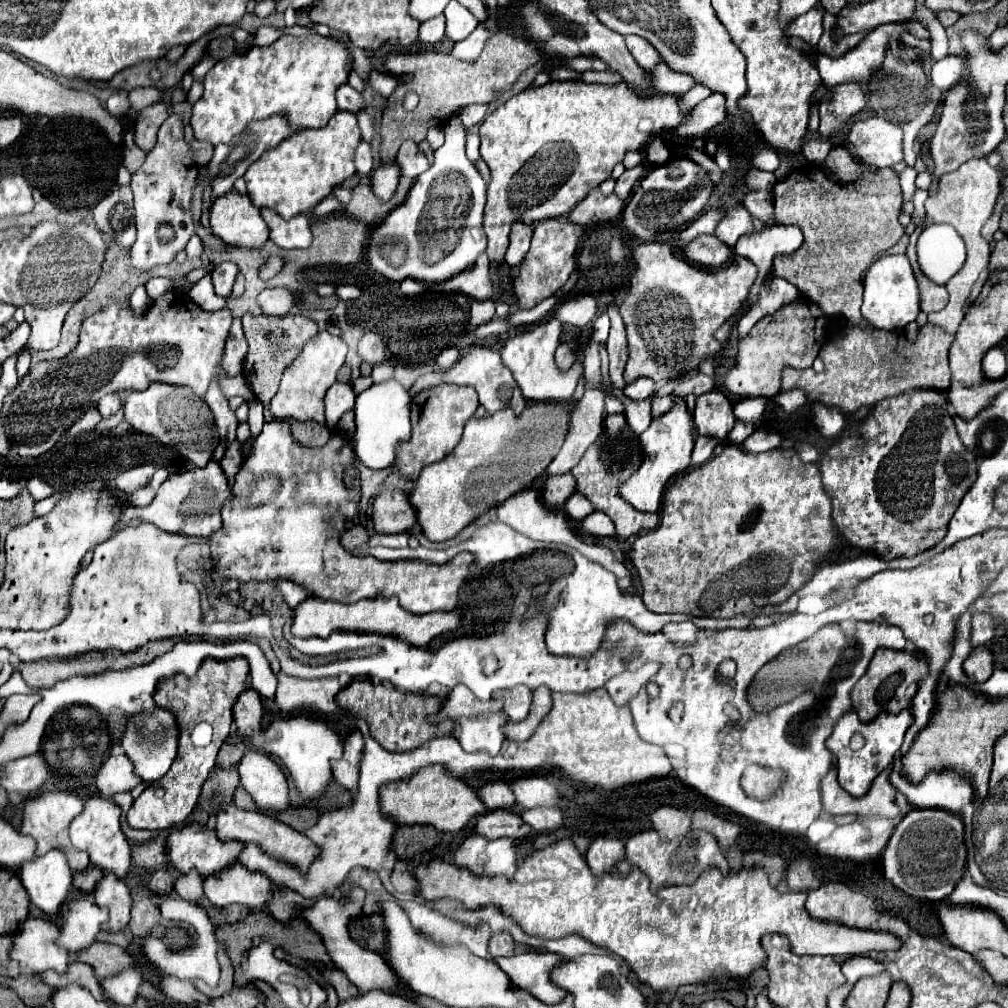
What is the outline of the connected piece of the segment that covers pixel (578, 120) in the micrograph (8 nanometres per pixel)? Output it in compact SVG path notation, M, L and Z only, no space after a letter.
M578 80L572 82L548 82L540 88L526 88L524 92L512 96L508 102L504 102L502 106L498 106L492 114L486 116L486 120L480 124L480 154L486 160L488 168L490 168L490 184L488 184L488 202L484 208L484 232L488 238L488 248L486 254L492 262L504 262L504 254L508 248L508 234L510 228L516 220L522 220L522 224L536 224L540 220L548 220L548 218L558 218L568 214L578 202L582 202L590 190L598 188L604 180L610 178L612 168L616 166L616 162L622 162L626 152L630 150L642 150L654 136L660 136L668 130L678 128L680 124L684 124L690 116L688 112L682 112L680 108L680 100L678 96L670 96L670 94L650 94L650 96L638 96L626 82L618 82L618 84L584 84Z

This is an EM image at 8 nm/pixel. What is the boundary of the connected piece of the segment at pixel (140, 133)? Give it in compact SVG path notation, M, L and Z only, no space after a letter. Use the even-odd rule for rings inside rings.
M156 102L140 110L136 124L134 124L134 142L138 148L150 152L156 144L156 134L162 122L168 118L168 110L164 102Z

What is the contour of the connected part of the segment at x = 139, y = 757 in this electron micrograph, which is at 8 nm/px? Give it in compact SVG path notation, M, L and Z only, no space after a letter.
M154 708L150 714L148 712L136 714L132 718L132 722L128 722L128 726L126 726L126 732L122 736L122 748L124 748L126 756L134 762L136 774L146 784L162 778L166 774L166 770L170 768L172 760L176 758L176 750L178 750L176 718L170 716L170 712L162 710L162 708Z

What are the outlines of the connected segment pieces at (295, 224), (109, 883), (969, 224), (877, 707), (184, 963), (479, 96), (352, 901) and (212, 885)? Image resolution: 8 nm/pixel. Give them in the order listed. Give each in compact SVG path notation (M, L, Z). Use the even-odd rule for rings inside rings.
M270 208L260 210L262 218L270 228L270 240L280 248L308 248L312 244L312 232L308 224L308 216L294 216L290 220L280 218Z
M106 874L94 890L94 900L100 908L108 908L110 912L110 918L104 924L106 932L120 932L128 926L134 900L122 880L118 880L114 874Z
M980 158L980 160L968 160L956 172L946 174L938 182L936 194L926 200L926 224L950 224L952 228L956 228L960 232L960 236L968 248L964 268L960 268L946 284L946 288L950 292L950 304L944 310L940 310L938 314L932 314L932 324L950 334L956 332L958 324L964 318L962 310L964 310L966 298L970 296L970 290L972 290L978 274L982 270L988 270L988 264L990 264L990 244L982 240L980 228L992 214L992 208L994 208L994 202L998 196L998 188L1000 188L998 168L990 166L984 158Z
M880 648L874 654L866 674L852 688L852 706L858 712L860 720L868 722L868 720L876 718L882 710L900 712L904 708L910 708L920 680L926 678L926 668L928 668L926 658L920 652L908 654L906 650L894 652L892 648Z
M166 898L162 904L160 904L160 914L164 920L178 920L178 922L190 922L190 926L194 928L196 932L196 942L188 948L188 950L182 950L182 952L170 952L166 948L166 944L160 940L160 938L154 938L150 936L146 942L144 942L144 954L146 958L156 964L164 974L170 974L170 976L178 976L178 978L184 978L184 980L204 980L206 984L210 986L218 986L218 978L220 978L220 964L218 964L218 940L216 940L216 928L210 920L210 916L206 914L206 910L194 902L186 902L186 900L172 900L172 898Z
M498 34L492 36L486 42L486 48L482 56L476 62L462 62L452 58L450 54L444 52L434 52L434 48L422 48L417 52L394 52L384 56L384 66L386 70L394 75L412 74L414 78L406 84L396 88L388 96L388 108L380 126L378 126L378 136L380 136L380 152L378 160L392 164L400 144L404 140L414 140L422 142L426 138L426 132L434 124L444 124L448 122L454 114L458 114L464 106L468 104L494 104L496 102L496 92L514 84L516 78L530 66L534 66L542 58L542 50L538 50L532 42L518 38L518 36L508 36L508 34ZM414 90L420 96L420 104L416 110L406 112L402 108L406 92Z
M354 888L348 898L340 898L340 896L324 896L324 898L320 898L312 908L304 910L302 916L322 936L322 940L324 940L324 944L328 948L328 954L332 956L334 964L348 976L348 980L360 992L380 990L380 992L386 992L386 994L396 994L398 976L394 974L394 970L386 964L386 960L380 954L374 954L374 952L362 948L362 946L358 946L348 934L348 920L352 916L360 914L362 902L364 902L364 890L362 888Z
M234 864L230 870L220 872L220 876L204 880L204 892L206 898L220 908L242 904L248 906L250 912L260 912L272 900L272 882L260 872L250 872L242 864Z

